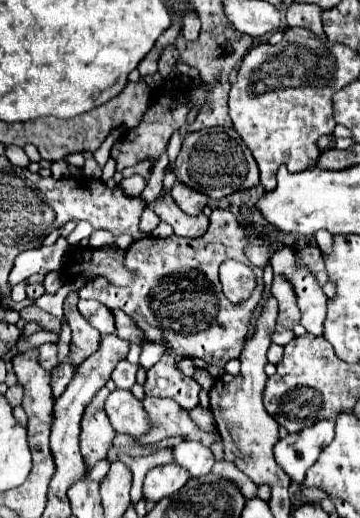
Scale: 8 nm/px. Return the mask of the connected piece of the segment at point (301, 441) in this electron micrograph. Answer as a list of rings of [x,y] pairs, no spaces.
[[[336,417],[322,419],[300,433],[288,435],[274,447],[276,461],[280,467],[284,467],[294,483],[300,485],[304,481],[306,471],[316,463],[320,451],[334,439],[334,425]]]

